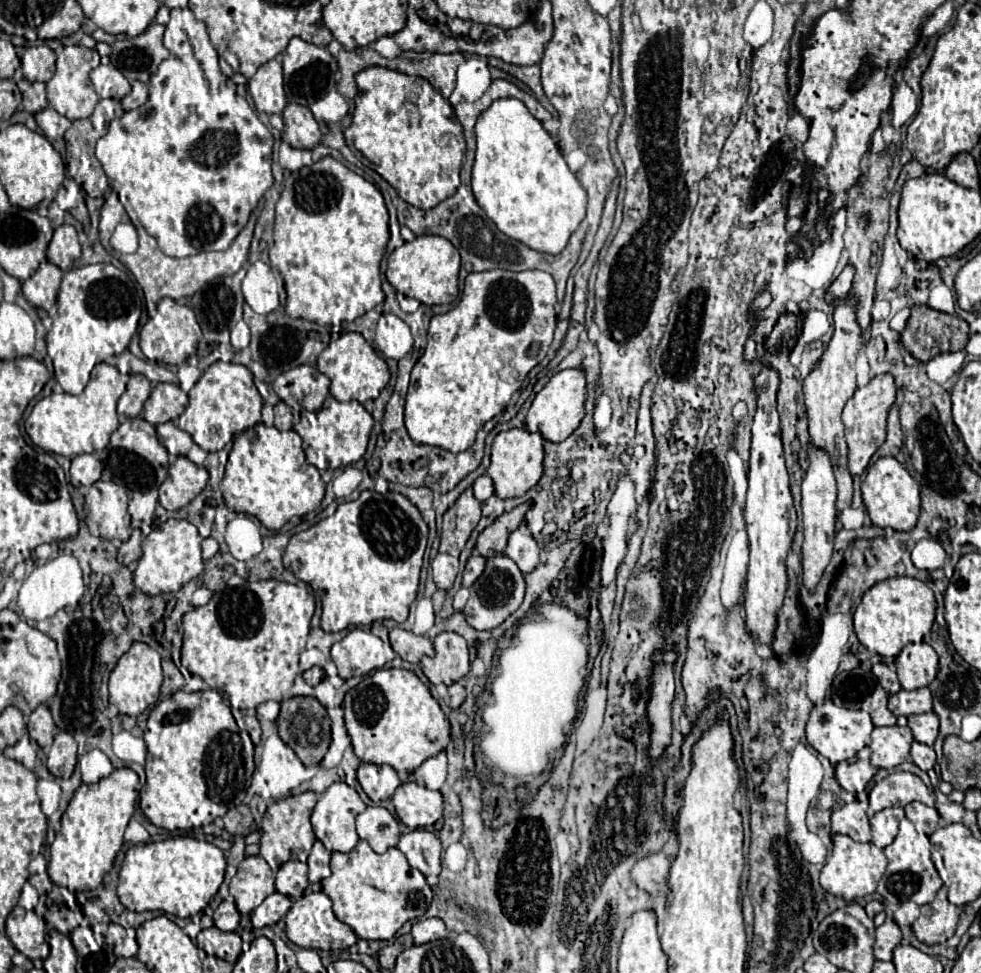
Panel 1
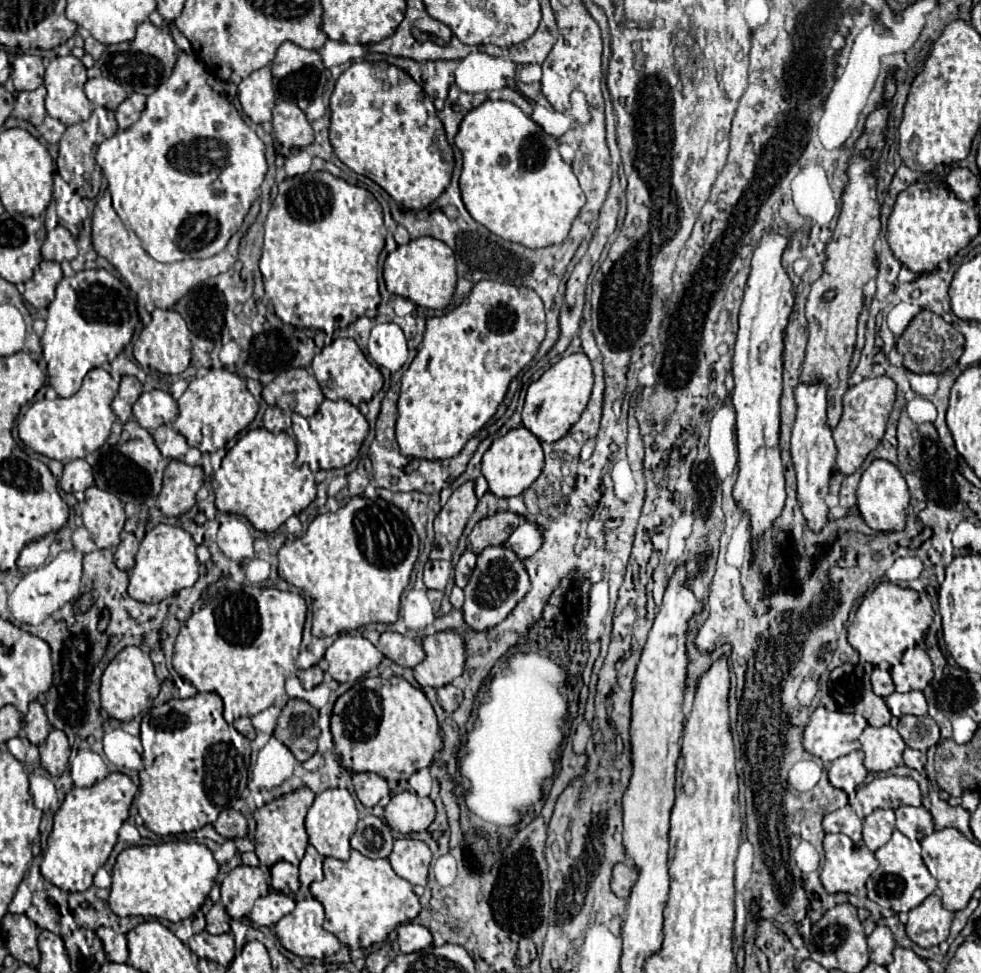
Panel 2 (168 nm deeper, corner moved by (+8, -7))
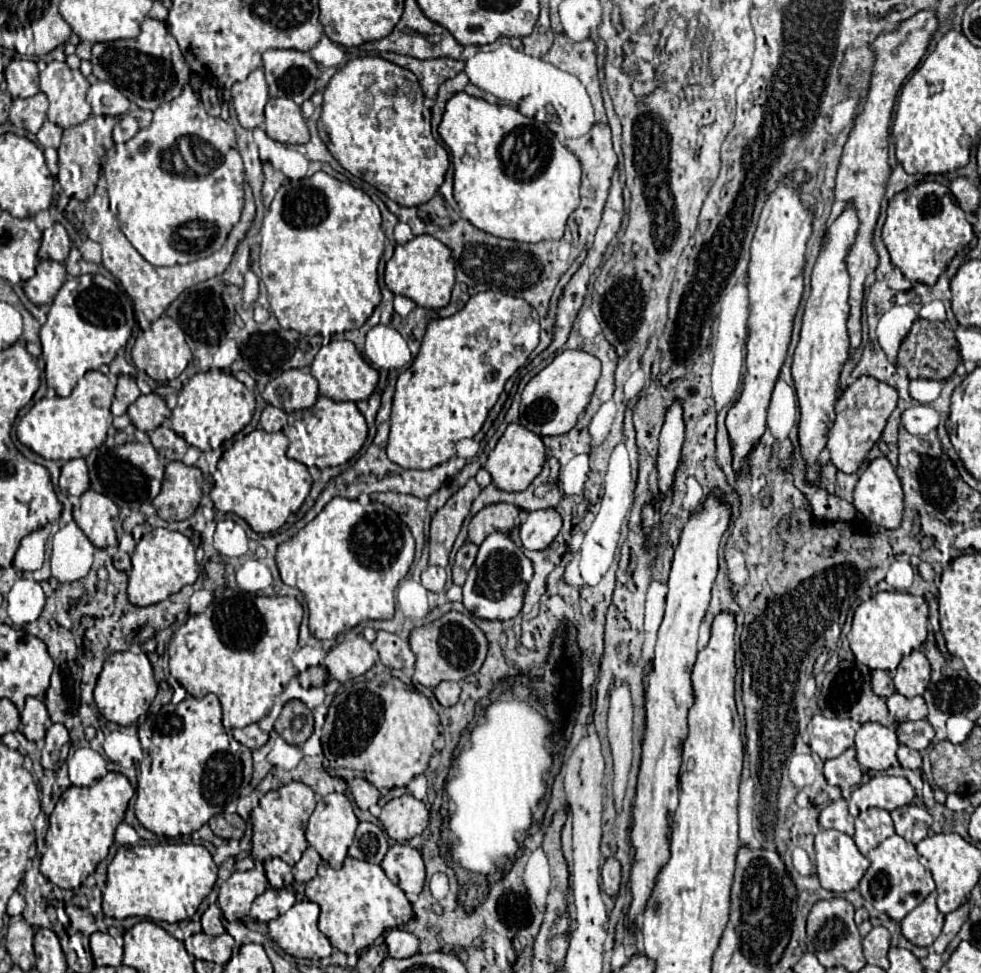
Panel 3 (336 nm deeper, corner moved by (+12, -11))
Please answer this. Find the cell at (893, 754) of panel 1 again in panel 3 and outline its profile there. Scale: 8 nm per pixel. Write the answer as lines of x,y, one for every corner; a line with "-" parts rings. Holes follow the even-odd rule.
865,722
857,730
857,736
855,736
857,760
867,770
887,770
889,766
893,766
893,762
897,760
897,756
895,756
897,748
899,748
899,742
897,742
895,730
891,730
887,726
881,726
879,722

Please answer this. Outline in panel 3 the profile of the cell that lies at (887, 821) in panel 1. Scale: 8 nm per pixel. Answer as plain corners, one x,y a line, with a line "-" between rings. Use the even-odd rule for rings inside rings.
869,808
865,812
859,812
859,816
855,818
853,840
861,854
867,854
871,848
879,846
891,834
895,834
895,828
887,810

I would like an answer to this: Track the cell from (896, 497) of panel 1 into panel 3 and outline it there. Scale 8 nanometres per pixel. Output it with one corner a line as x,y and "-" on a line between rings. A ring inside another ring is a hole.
875,458
855,486
855,508
873,524
899,528
903,518
903,488
891,462

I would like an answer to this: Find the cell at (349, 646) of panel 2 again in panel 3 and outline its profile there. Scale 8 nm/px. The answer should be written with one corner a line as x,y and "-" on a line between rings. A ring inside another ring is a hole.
355,636
331,648
331,652
325,658
325,666
331,678
347,682
351,678
363,676
377,660
377,650
363,636

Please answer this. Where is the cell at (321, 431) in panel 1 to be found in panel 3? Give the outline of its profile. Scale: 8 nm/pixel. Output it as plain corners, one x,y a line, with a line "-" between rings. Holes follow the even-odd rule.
319,396
313,408
295,410
289,414
287,438
289,458
299,460
305,466
317,466
319,470
323,470
349,462
361,450
367,440
367,422
355,402
335,402
331,398

